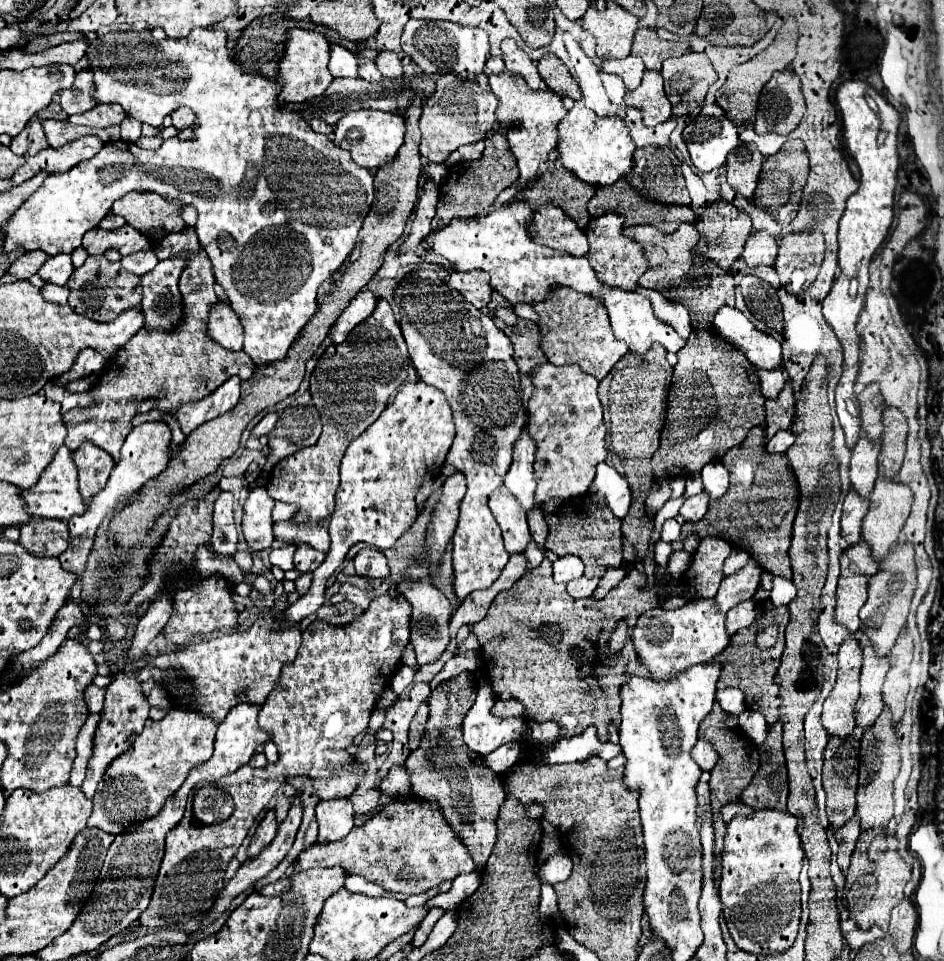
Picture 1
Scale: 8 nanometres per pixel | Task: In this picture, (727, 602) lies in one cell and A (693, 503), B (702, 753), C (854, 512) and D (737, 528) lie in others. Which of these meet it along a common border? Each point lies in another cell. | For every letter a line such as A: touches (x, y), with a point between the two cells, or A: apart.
A: apart
B: apart
C: apart
D: touches (758, 562)

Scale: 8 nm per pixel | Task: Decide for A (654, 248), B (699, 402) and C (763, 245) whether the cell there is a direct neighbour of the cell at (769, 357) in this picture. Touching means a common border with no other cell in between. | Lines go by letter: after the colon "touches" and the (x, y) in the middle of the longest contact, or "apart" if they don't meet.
A: touches (717, 311)
B: touches (735, 348)
C: apart

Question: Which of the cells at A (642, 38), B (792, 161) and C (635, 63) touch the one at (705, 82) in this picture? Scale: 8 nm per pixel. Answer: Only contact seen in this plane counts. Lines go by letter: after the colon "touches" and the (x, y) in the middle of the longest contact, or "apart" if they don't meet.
A: touches (672, 57)
B: apart
C: apart

